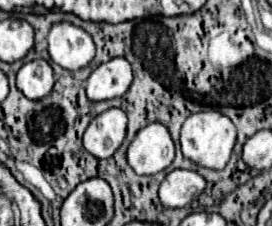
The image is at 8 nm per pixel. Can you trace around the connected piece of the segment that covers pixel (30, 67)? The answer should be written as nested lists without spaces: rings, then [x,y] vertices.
[[[46,60],[26,62],[16,76],[18,90],[30,100],[40,100],[48,96],[54,82],[56,82],[56,76],[52,74],[52,66]]]

